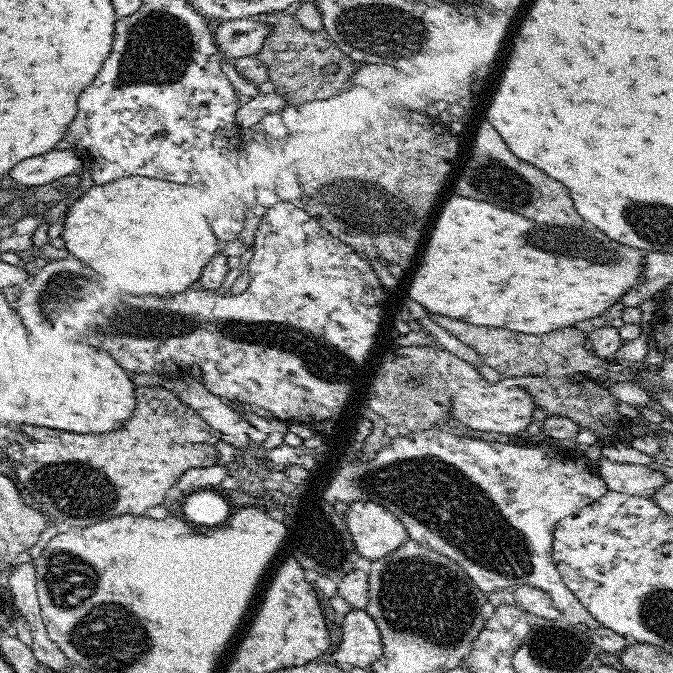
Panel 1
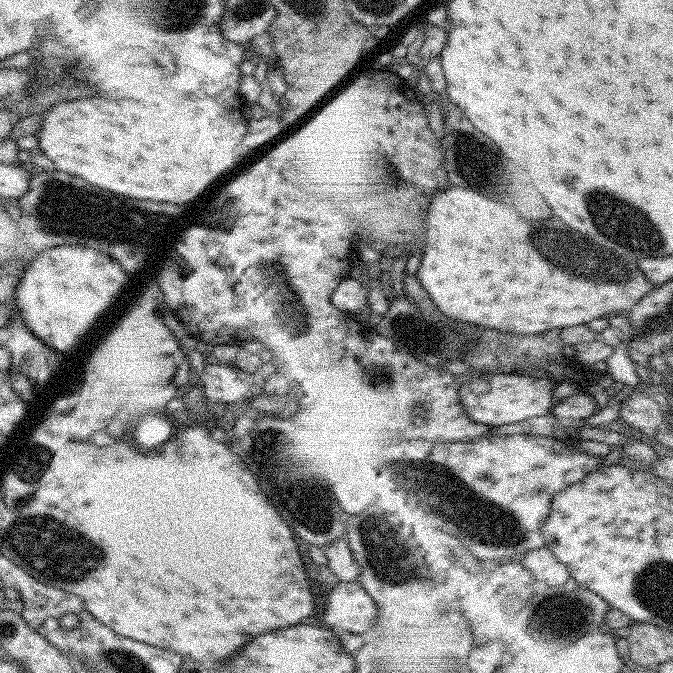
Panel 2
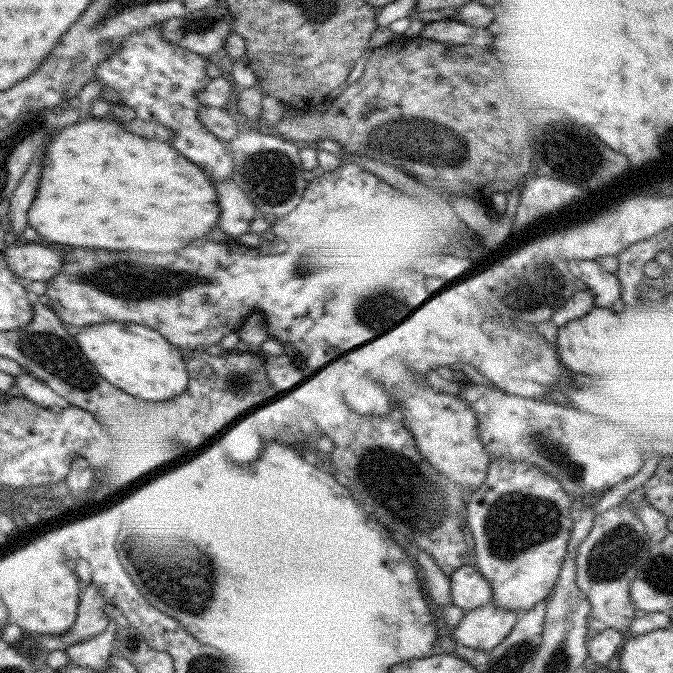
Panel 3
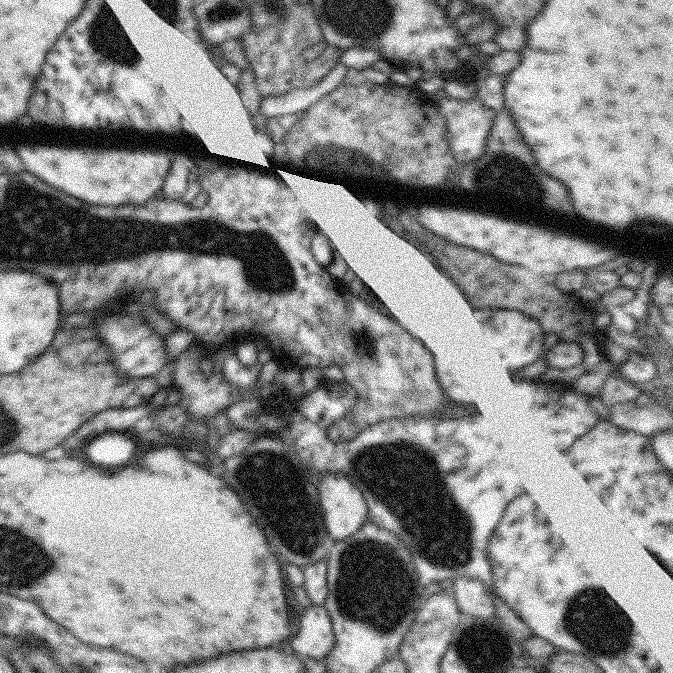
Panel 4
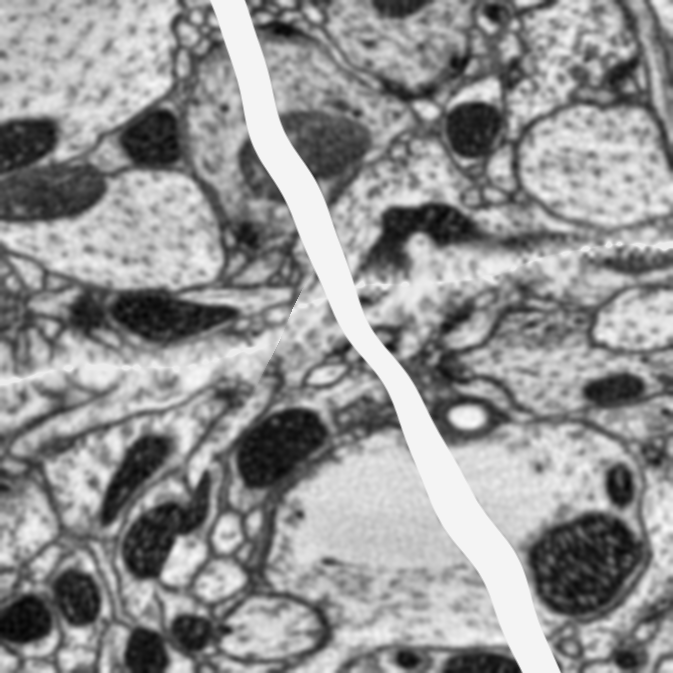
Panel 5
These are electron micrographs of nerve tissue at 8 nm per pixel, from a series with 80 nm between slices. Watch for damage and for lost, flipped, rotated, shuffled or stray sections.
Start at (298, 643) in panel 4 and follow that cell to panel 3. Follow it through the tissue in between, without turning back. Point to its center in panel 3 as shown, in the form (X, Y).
(483, 628)

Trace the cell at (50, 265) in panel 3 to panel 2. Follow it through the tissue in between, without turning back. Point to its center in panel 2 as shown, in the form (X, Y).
(3, 179)

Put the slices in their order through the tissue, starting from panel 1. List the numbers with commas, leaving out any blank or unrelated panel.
1, 4, 2, 5, 3

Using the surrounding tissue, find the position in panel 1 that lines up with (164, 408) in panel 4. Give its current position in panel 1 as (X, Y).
(241, 472)

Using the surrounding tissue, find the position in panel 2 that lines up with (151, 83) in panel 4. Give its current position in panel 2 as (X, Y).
(213, 50)

